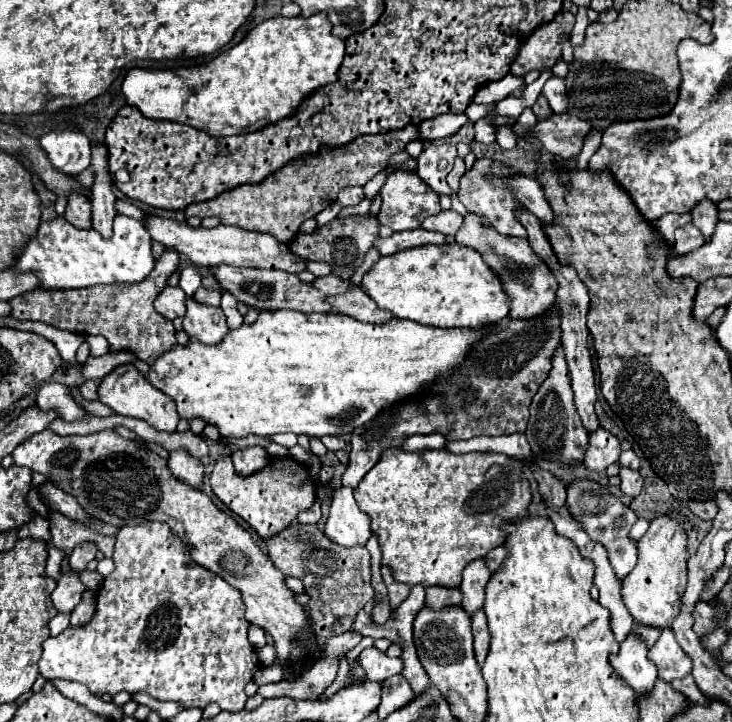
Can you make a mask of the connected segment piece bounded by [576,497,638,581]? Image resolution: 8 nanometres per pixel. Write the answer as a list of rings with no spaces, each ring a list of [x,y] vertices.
[[[610,497],[610,505],[602,509],[600,517],[580,517],[576,519],[584,525],[586,533],[600,541],[606,551],[608,559],[614,567],[616,577],[622,581],[636,565],[636,543],[628,539],[630,527],[636,523],[636,513],[622,505],[616,497]]]

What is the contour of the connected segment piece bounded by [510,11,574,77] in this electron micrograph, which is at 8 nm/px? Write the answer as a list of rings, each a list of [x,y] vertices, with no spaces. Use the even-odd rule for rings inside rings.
[[[562,11],[556,15],[552,23],[540,25],[522,45],[516,61],[510,67],[510,75],[524,77],[528,71],[552,69],[556,61],[562,57],[560,39],[568,37],[574,27],[574,15]]]

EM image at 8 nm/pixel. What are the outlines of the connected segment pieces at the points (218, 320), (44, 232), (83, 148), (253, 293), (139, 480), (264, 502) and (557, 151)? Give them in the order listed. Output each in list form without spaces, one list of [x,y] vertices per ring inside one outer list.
[[[188,295],[184,331],[188,333],[188,337],[196,337],[206,345],[216,345],[224,339],[224,335],[230,329],[226,325],[226,317],[220,307],[202,305],[202,303],[194,301],[192,295]]]
[[[117,214],[112,239],[106,240],[95,229],[76,229],[63,216],[58,216],[54,221],[40,223],[36,239],[20,249],[12,267],[16,273],[34,271],[42,281],[42,289],[82,289],[100,283],[138,283],[152,271],[154,257],[150,251],[150,235],[136,219]]]
[[[80,131],[46,133],[40,137],[42,149],[58,171],[71,176],[78,175],[90,165],[90,143]]]
[[[218,265],[210,269],[216,281],[222,285],[224,291],[230,291],[238,301],[262,309],[262,311],[302,311],[302,313],[314,313],[322,311],[326,313],[326,299],[328,295],[314,289],[314,285],[300,281],[298,275],[276,271],[276,269],[250,269],[250,267],[232,267],[232,265]]]
[[[50,429],[36,433],[18,445],[12,453],[14,463],[48,475],[56,487],[74,495],[80,505],[94,517],[114,527],[140,525],[146,521],[164,521],[190,549],[190,557],[208,571],[226,579],[242,593],[246,619],[262,627],[274,639],[278,659],[286,669],[288,655],[296,645],[298,635],[308,627],[308,617],[302,605],[294,601],[294,593],[284,585],[284,575],[274,567],[270,557],[260,551],[252,535],[240,527],[228,513],[220,511],[212,499],[174,479],[166,459],[144,447],[142,443],[120,437],[106,429],[92,435],[62,437]]]
[[[222,457],[210,475],[212,491],[216,497],[236,515],[240,515],[246,523],[254,527],[254,531],[262,537],[268,539],[280,531],[284,531],[292,519],[300,511],[308,511],[316,499],[316,485],[308,477],[308,471],[304,465],[294,461],[292,457],[282,457],[282,459],[270,459],[268,465],[248,477],[242,477],[234,471],[232,459]]]
[[[564,113],[538,121],[532,135],[542,143],[542,149],[552,153],[554,157],[560,157],[562,161],[570,161],[580,155],[584,139],[590,131],[590,123]]]

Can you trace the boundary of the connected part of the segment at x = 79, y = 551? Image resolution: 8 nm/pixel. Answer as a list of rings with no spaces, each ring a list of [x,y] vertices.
[[[80,543],[80,545],[76,545],[74,547],[74,551],[72,551],[72,555],[70,555],[70,567],[74,569],[74,571],[84,571],[86,569],[86,565],[96,557],[96,545],[94,543]]]

